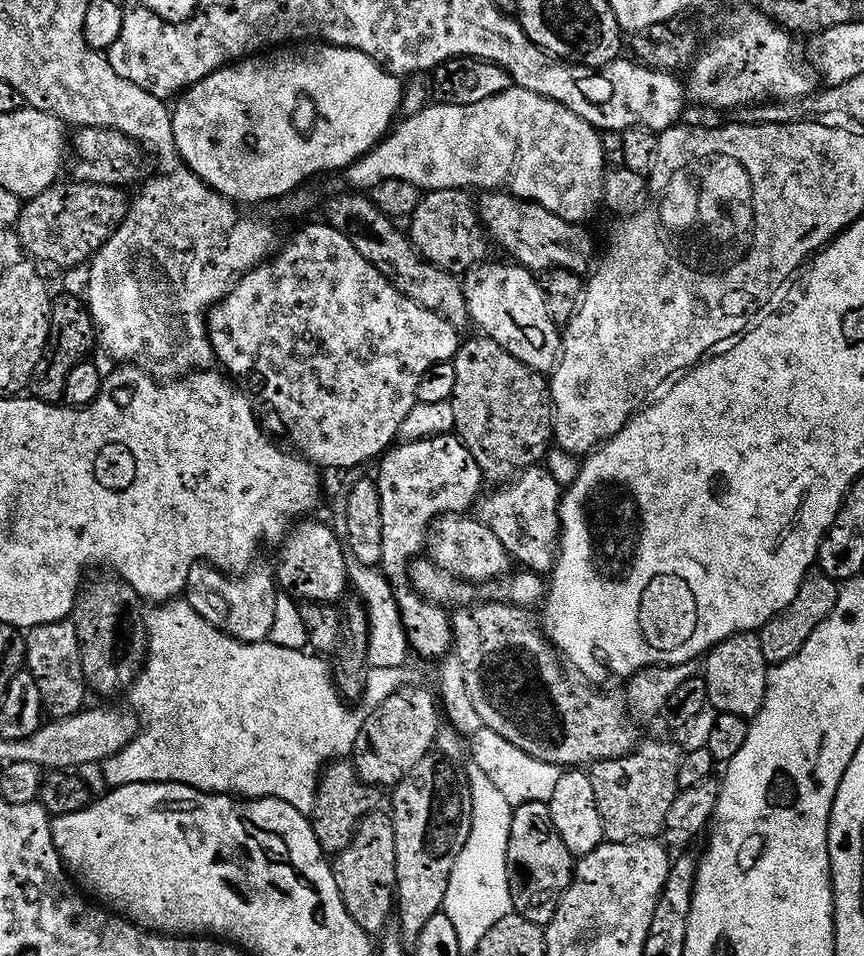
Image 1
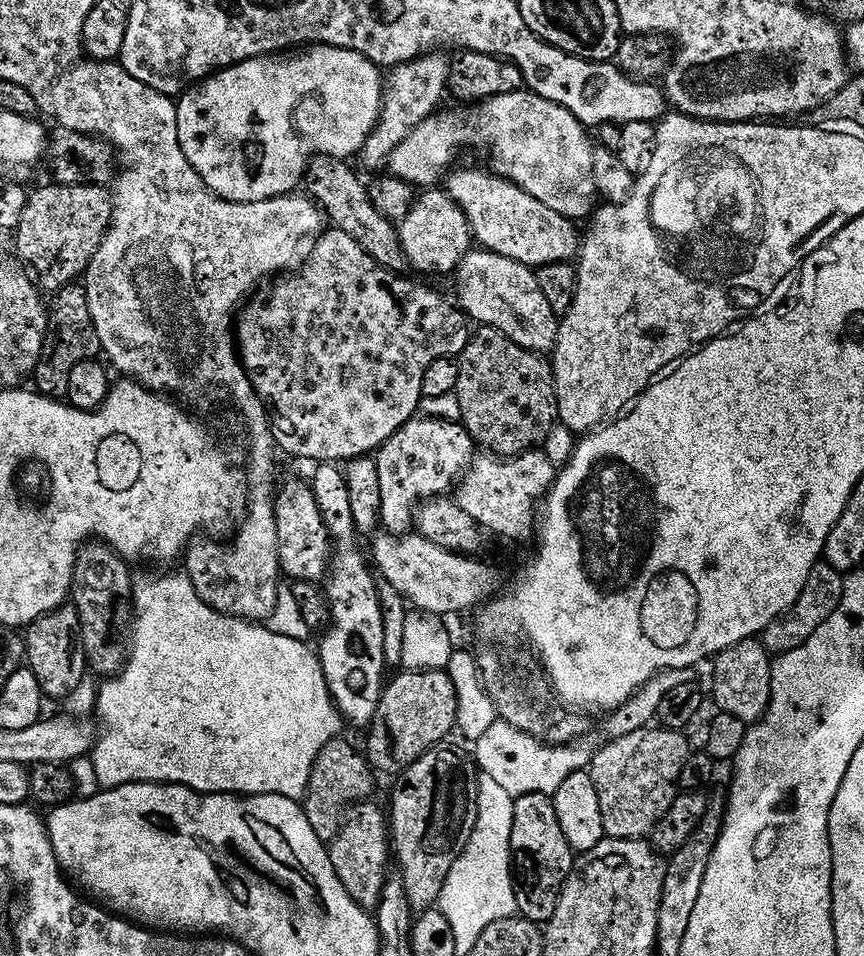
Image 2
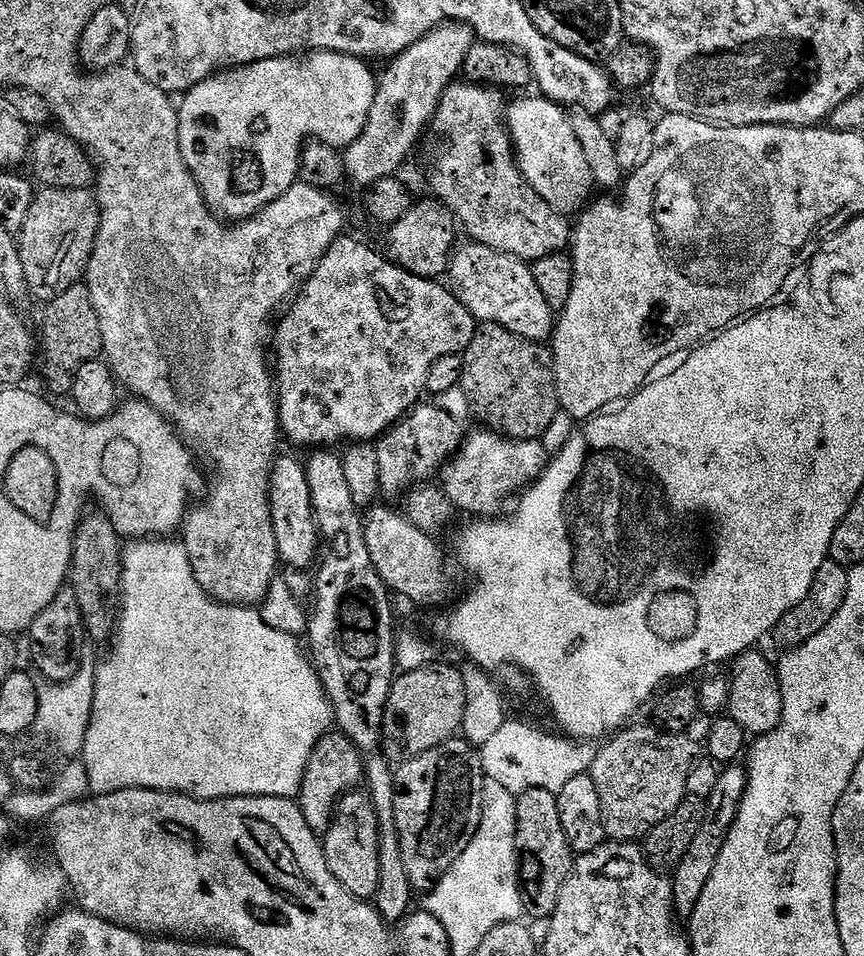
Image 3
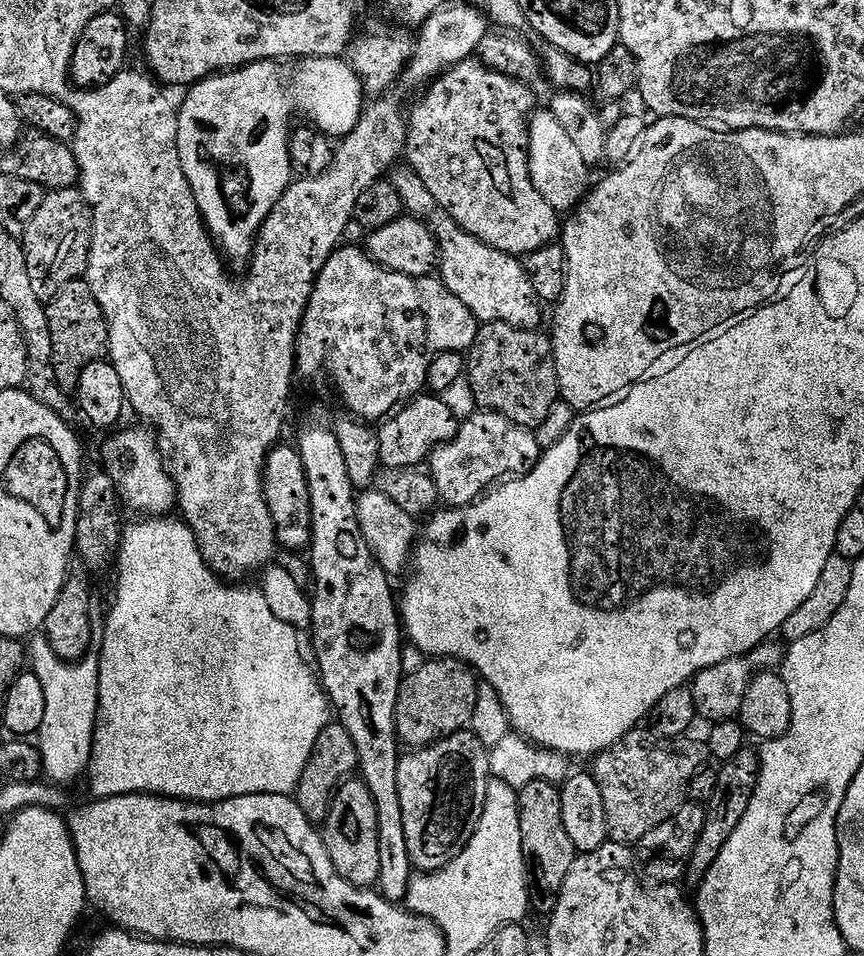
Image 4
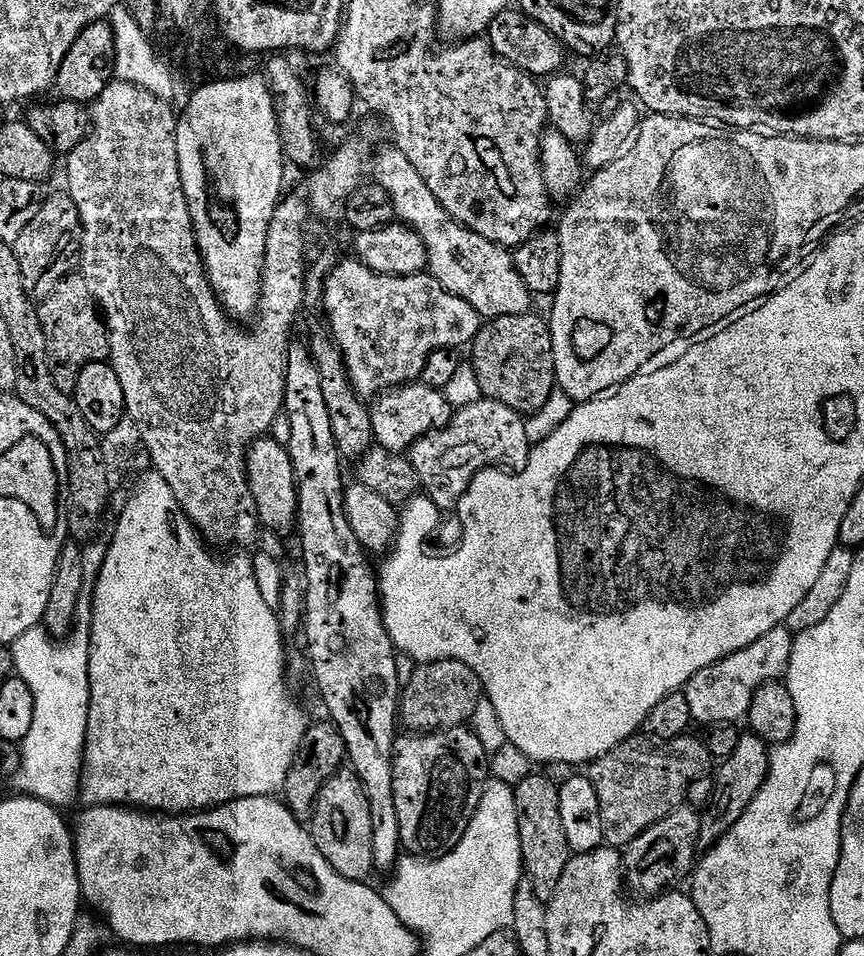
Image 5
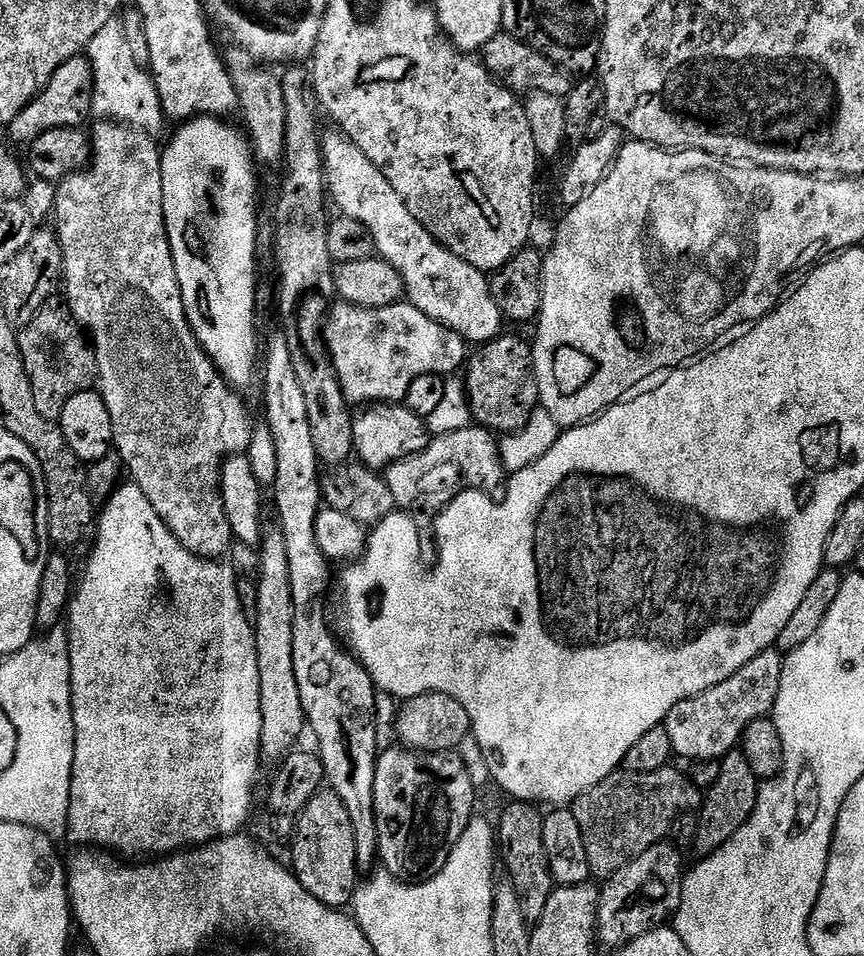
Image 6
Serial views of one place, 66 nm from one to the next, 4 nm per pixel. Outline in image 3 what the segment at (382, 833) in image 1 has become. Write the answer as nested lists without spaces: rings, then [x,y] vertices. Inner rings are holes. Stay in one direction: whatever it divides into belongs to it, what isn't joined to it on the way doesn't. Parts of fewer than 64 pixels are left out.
[[[360,790],[347,792],[336,805],[334,819],[323,837],[326,862],[338,882],[352,896],[371,901],[379,890],[379,818],[371,795]]]

